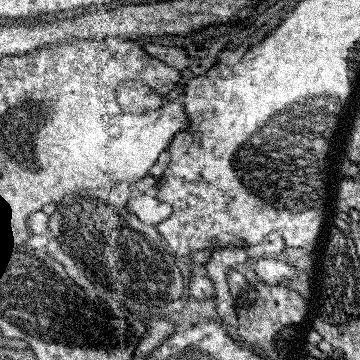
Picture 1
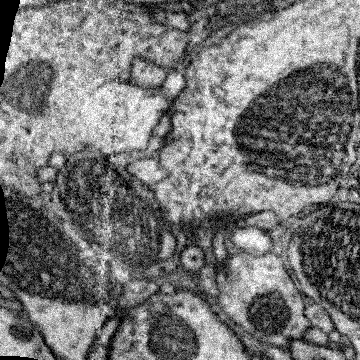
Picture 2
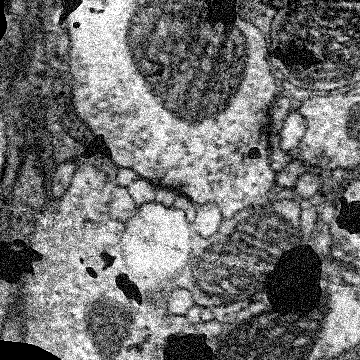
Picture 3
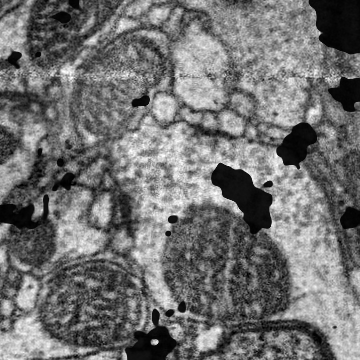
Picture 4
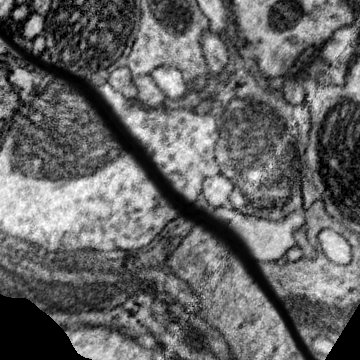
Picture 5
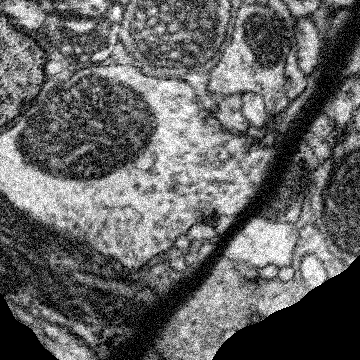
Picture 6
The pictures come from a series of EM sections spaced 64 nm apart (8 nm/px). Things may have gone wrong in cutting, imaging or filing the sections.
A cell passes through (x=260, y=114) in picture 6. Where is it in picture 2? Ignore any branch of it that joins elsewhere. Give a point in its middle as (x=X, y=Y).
(x=256, y=241)

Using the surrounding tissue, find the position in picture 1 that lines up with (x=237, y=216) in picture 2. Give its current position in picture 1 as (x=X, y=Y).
(x=243, y=244)

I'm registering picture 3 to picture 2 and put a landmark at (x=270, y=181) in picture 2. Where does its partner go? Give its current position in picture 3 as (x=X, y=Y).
(x=240, y=98)

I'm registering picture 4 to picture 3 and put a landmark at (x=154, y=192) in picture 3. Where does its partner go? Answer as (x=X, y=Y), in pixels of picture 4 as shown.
(x=222, y=124)

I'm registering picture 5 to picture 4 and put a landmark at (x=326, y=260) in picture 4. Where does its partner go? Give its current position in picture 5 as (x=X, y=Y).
(x=29, y=220)

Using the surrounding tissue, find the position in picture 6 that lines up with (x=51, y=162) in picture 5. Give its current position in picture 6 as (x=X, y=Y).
(x=56, y=157)

